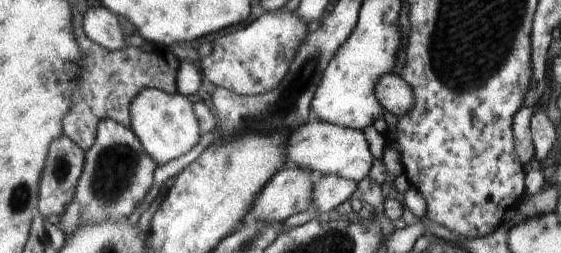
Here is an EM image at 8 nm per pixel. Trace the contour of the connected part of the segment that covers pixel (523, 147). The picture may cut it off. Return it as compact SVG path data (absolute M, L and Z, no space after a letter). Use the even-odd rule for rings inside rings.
M523 106L521 109L518 109L517 113L513 116L512 135L515 153L517 153L519 161L521 161L523 166L526 163L530 163L534 158L535 150L530 121L535 110L533 106Z

